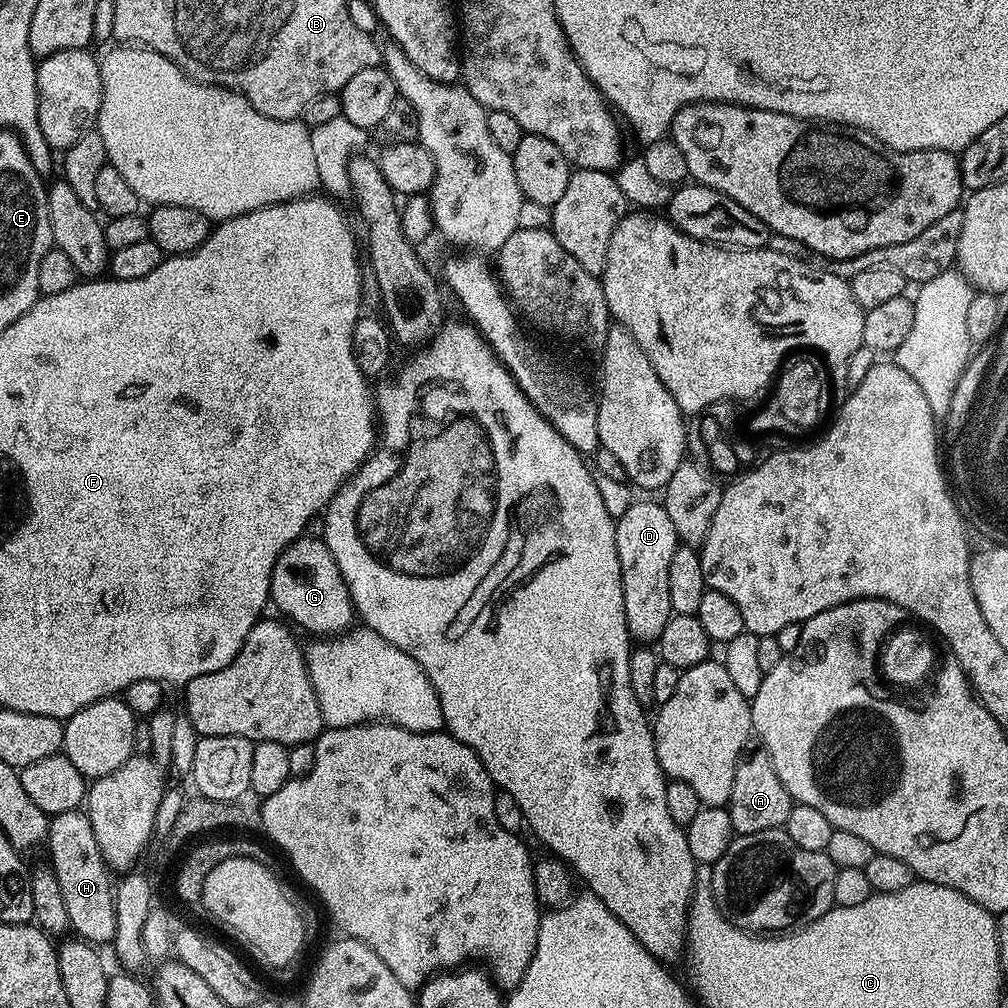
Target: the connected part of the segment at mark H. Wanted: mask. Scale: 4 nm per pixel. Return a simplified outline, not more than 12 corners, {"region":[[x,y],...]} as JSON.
{"region":[[87,811],[48,821],[71,931],[111,945],[114,876]]}

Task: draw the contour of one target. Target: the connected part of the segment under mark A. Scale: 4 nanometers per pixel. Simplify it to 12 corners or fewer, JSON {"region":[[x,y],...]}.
{"region":[[763,746],[734,770],[736,836],[783,828],[794,801]]}

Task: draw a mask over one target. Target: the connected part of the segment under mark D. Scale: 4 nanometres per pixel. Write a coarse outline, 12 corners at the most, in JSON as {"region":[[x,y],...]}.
{"region":[[663,503],[615,517],[629,637],[659,641],[678,547]]}

